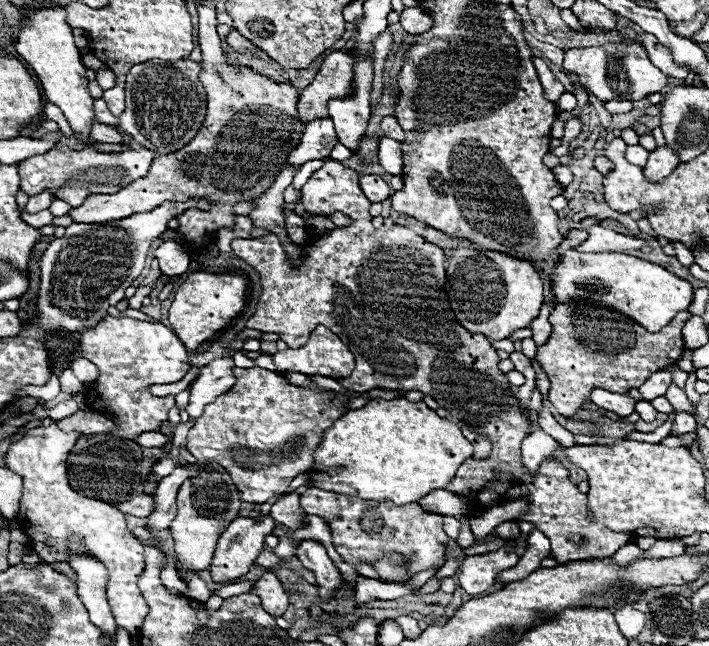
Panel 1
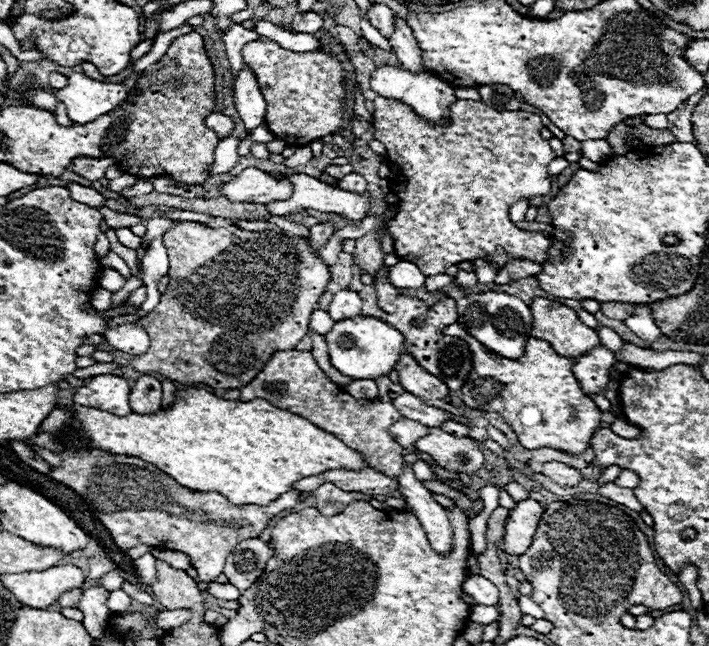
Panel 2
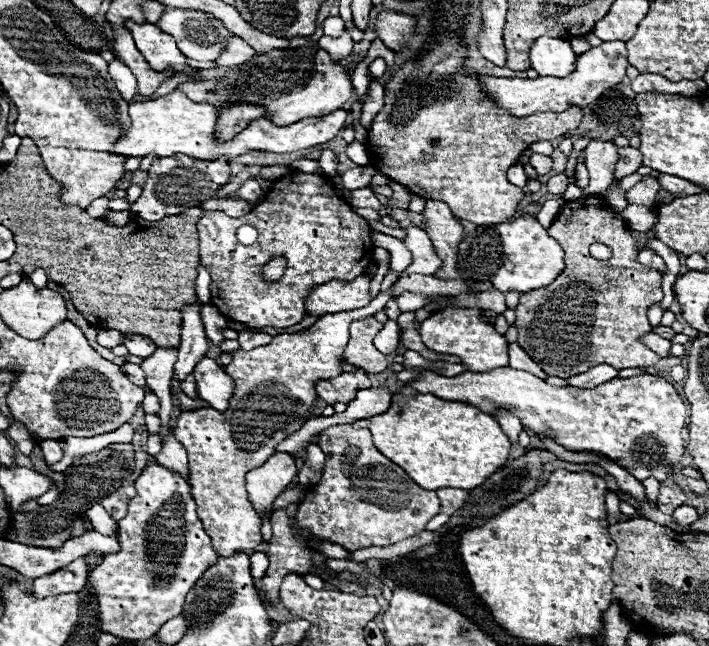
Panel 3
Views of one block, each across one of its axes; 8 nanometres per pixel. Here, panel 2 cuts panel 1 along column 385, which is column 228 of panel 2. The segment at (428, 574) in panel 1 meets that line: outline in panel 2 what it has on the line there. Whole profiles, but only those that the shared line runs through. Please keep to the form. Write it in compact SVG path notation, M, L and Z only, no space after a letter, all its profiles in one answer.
M210 582L210 584L208 584L208 592L210 592L214 598L222 598L222 600L238 600L238 598L240 598L240 590L234 588L232 584Z

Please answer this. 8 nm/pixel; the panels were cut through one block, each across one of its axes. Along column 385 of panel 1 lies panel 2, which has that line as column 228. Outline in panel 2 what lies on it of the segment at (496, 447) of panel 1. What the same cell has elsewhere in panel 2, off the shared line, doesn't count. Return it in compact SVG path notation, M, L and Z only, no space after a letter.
M178 220L176 224L172 224L164 236L162 236L162 244L166 246L166 252L168 252L168 258L170 258L170 284L168 284L168 292L166 296L160 298L160 304L146 316L146 318L140 318L136 322L136 326L144 328L146 334L150 336L150 348L146 354L140 354L140 356L134 356L130 360L130 366L138 372L158 372L162 374L164 378L168 380L174 380L174 382L180 382L180 384L206 384L206 386L212 386L212 388L242 388L246 386L266 364L266 358L270 358L272 350L290 350L290 348L296 348L296 344L308 334L308 322L310 322L310 316L312 312L316 310L316 304L330 280L330 270L326 264L322 264L322 260L318 258L316 252L312 252L308 248L308 242L304 238L290 238L286 234L276 234L276 232L270 232L270 230L264 230L264 232L248 232L248 230L240 230L240 228L210 228L210 226L204 226L200 222L188 222L188 220Z

